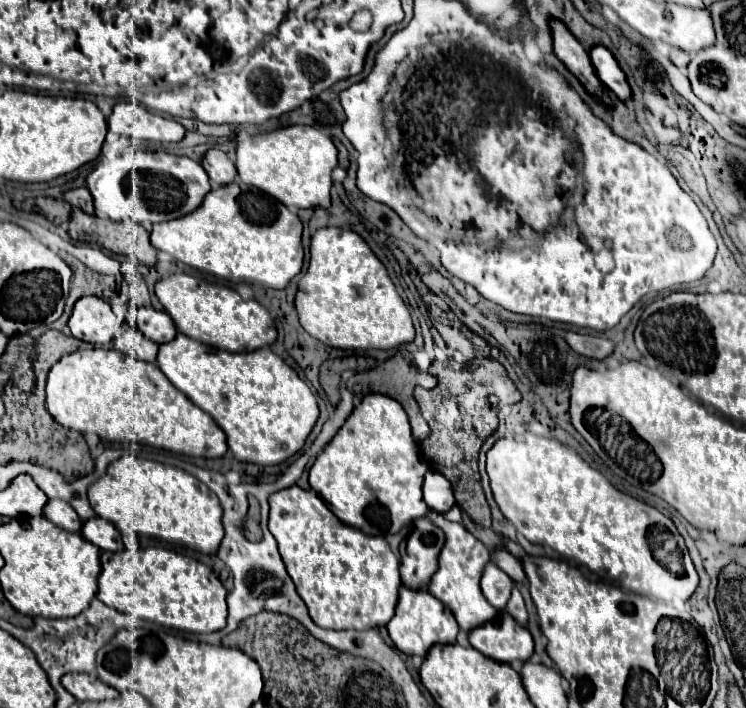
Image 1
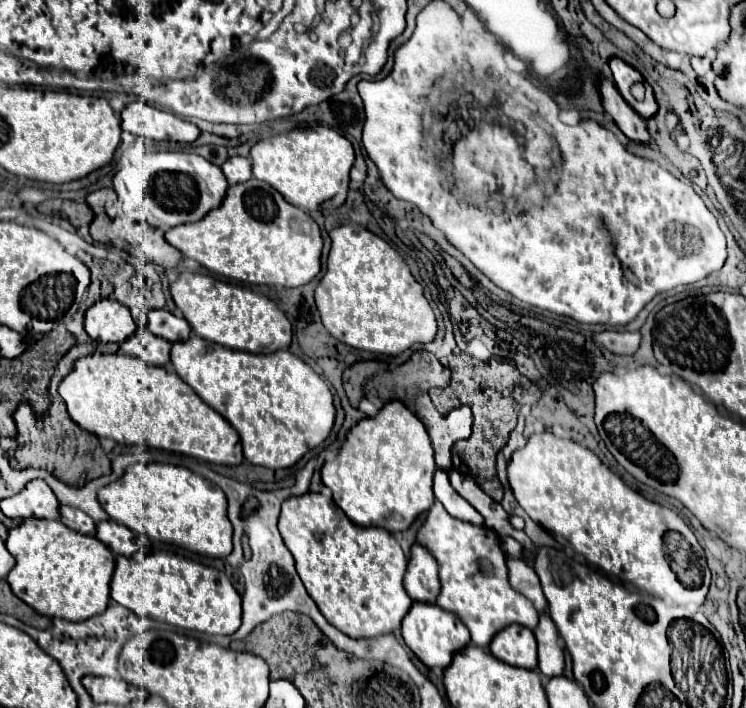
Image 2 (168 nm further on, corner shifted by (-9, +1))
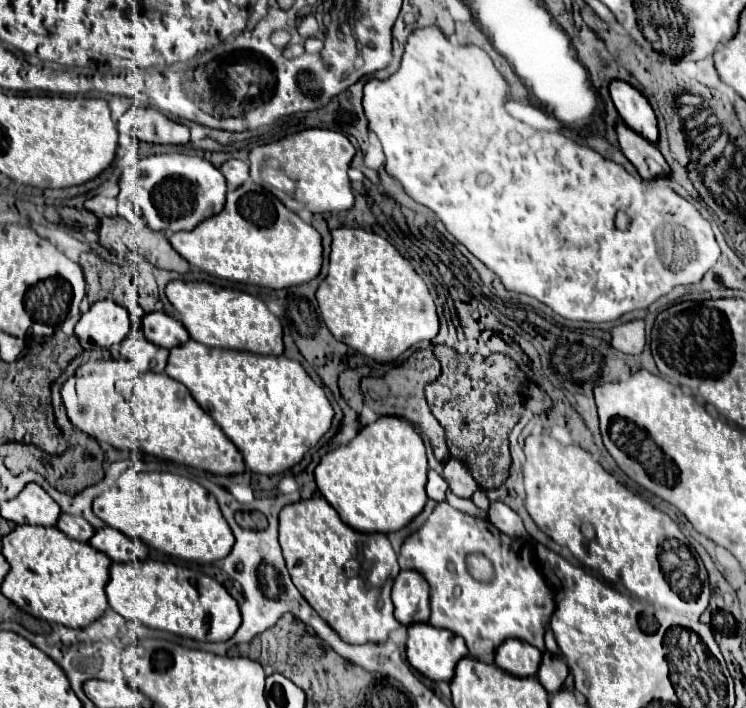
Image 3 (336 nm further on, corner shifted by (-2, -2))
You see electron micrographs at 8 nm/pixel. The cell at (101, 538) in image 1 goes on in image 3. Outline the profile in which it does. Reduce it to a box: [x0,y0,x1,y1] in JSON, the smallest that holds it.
[90,527,148,563]

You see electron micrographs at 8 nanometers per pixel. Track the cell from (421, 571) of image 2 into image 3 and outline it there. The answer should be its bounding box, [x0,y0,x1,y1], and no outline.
[392,571,430,627]

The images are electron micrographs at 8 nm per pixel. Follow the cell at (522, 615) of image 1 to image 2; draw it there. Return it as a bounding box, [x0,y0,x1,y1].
[417,502,537,648]

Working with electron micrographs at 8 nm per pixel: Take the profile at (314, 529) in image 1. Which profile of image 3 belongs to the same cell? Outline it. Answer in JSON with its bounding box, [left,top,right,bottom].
[280,497,400,643]

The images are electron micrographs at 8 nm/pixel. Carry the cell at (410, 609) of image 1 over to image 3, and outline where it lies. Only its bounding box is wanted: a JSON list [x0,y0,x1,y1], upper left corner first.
[406,623,468,683]

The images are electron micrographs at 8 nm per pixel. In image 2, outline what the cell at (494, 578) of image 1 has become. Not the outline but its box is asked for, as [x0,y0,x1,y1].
[507,554,547,610]

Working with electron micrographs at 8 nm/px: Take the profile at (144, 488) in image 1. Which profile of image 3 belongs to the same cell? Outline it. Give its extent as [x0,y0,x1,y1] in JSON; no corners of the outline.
[94,467,234,565]

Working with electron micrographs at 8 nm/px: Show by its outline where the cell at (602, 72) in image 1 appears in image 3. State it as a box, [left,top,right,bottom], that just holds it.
[610,81,658,145]

